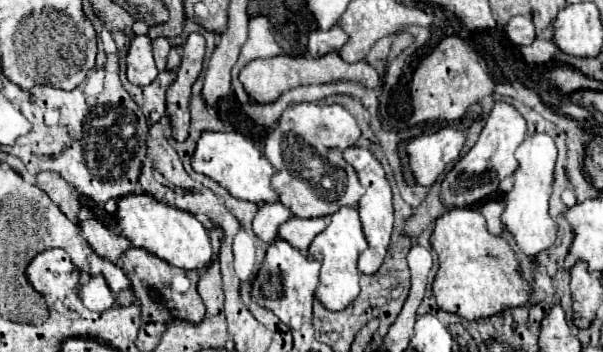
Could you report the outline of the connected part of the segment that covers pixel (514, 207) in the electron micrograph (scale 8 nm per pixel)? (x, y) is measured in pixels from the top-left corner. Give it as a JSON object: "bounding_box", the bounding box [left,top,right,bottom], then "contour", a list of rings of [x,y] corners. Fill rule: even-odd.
{"bounding_box":[502,133,556,257],"contour":[[[538,133],[526,137],[526,141],[516,149],[518,169],[514,171],[514,189],[506,195],[506,211],[502,213],[504,227],[514,235],[516,245],[530,257],[554,245],[556,239],[556,221],[550,217],[550,195],[554,183],[554,167],[556,167],[556,143],[550,135]]]}

